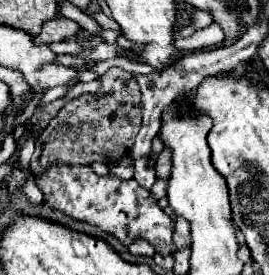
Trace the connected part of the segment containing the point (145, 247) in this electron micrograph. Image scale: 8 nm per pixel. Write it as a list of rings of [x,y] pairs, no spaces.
[[[144,239],[133,241],[133,243],[129,245],[129,251],[131,251],[133,255],[149,255],[149,257],[153,257],[156,253],[153,246]]]

